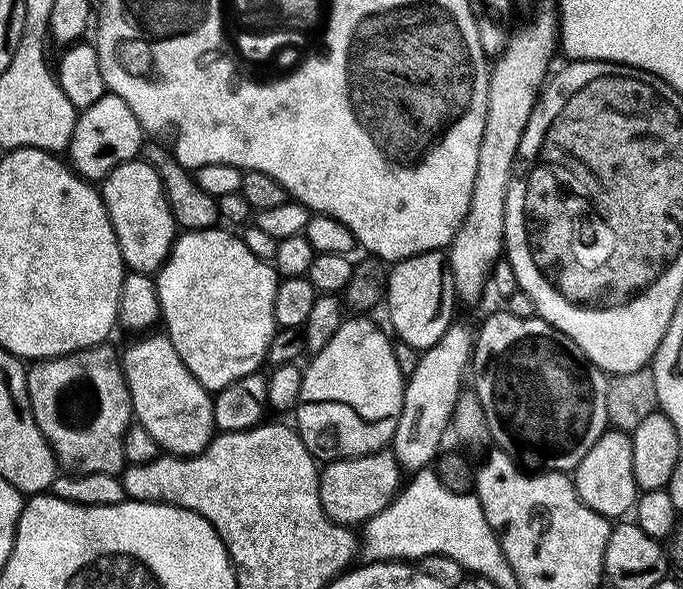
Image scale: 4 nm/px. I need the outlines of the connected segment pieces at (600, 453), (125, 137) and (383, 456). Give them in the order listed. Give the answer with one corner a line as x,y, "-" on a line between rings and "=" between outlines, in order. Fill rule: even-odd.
609,430
582,458
582,462
574,473
576,493
580,501
599,516
604,516
610,522
619,521
633,511
638,499
638,489
634,478
634,442
626,432
-
620,516
620,517
619,517
=
109,94
102,102
79,113
70,149
70,167
86,181
103,182
115,168
137,159
145,147
146,133
138,118
134,118
134,110
122,98
=
388,450
331,461
320,475
323,510
333,524
351,528
362,526
389,507
399,493
400,476
402,470

